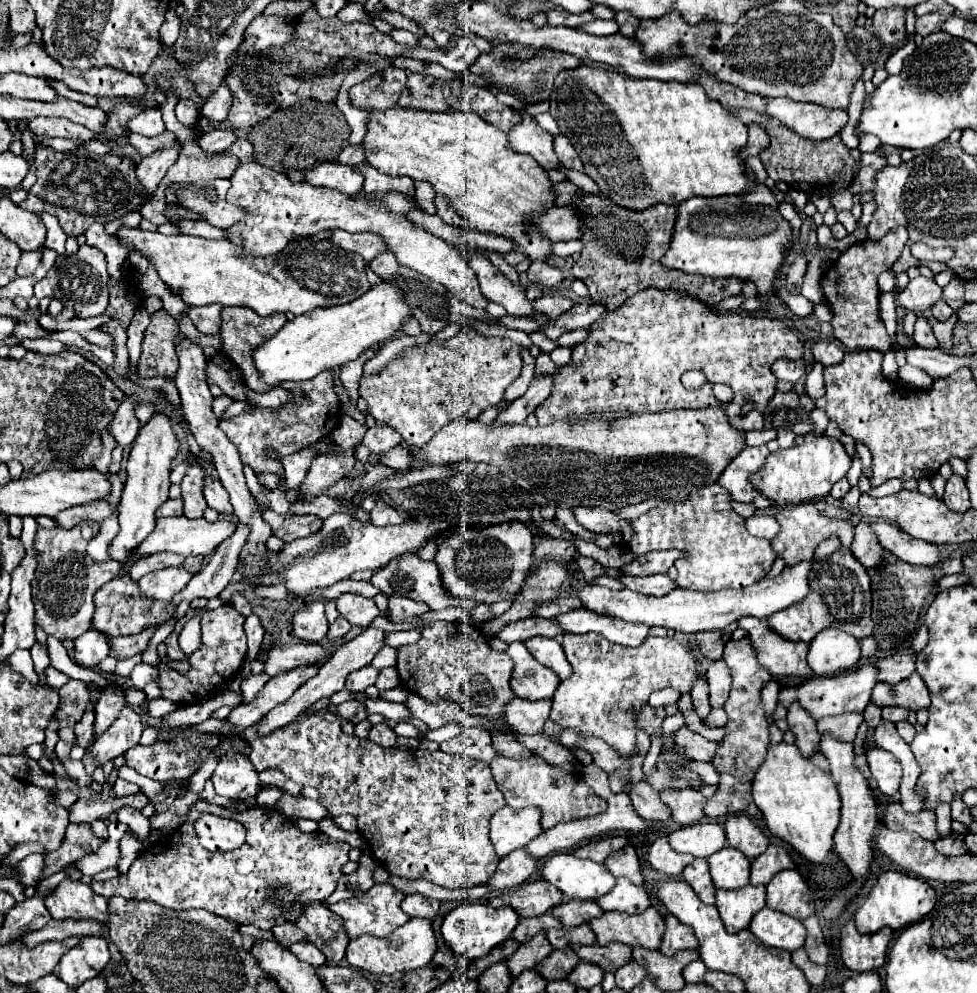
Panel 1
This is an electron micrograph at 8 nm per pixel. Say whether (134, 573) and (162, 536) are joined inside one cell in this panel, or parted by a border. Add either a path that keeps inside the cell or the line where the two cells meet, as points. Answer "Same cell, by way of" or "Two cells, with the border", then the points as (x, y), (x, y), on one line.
Two cells, with the border (128, 565), (133, 564), (137, 559), (156, 555), (157, 553), (171, 552), (183, 555), (186, 558)

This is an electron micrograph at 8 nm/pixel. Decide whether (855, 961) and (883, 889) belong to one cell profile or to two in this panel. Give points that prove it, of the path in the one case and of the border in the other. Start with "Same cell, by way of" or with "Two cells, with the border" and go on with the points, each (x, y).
Two cells, with the border (854, 919), (857, 929), (859, 930), (859, 933), (877, 933), (877, 931), (880, 931), (885, 927), (890, 927), (892, 930), (894, 930), (896, 934)

